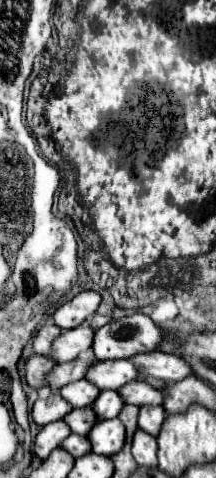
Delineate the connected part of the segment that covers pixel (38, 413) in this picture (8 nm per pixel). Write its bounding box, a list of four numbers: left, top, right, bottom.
[31,391,73,427]

